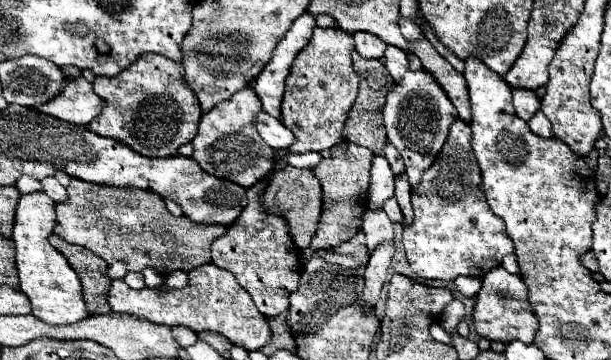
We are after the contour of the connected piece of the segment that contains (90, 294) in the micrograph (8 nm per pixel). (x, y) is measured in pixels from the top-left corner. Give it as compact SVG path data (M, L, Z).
M56 234L50 236L50 244L60 254L64 254L68 264L78 274L82 288L84 288L84 302L86 302L88 310L92 314L108 314L110 312L110 306L106 304L106 292L110 290L110 278L106 274L108 264L100 256L92 254L90 250L68 244L66 240L62 240Z

